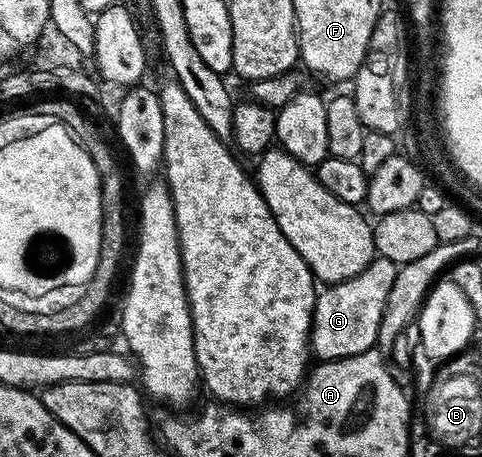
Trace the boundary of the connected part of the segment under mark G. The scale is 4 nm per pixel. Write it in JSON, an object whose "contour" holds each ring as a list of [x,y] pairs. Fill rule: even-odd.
{"contour":[[[378,256],[360,274],[319,291],[310,323],[310,349],[319,361],[352,357],[377,345],[380,319],[398,269],[392,261]]]}

